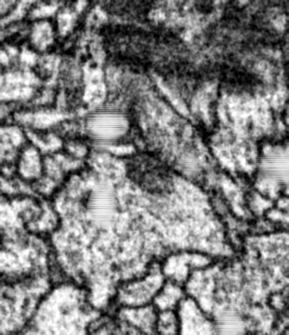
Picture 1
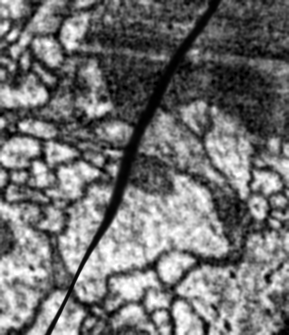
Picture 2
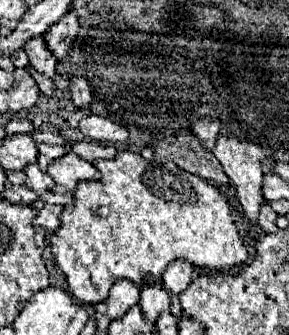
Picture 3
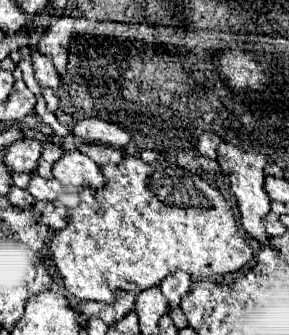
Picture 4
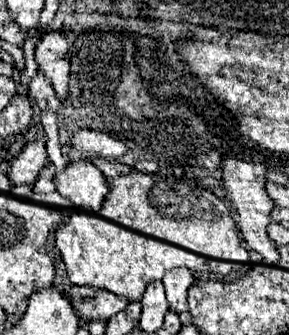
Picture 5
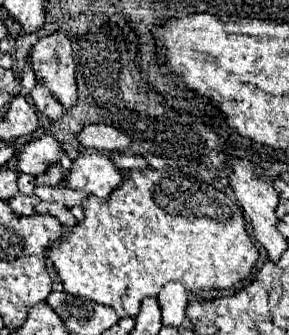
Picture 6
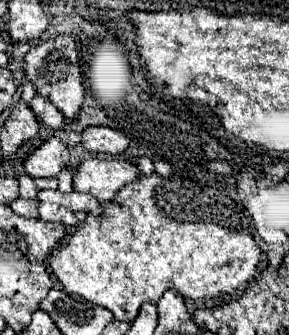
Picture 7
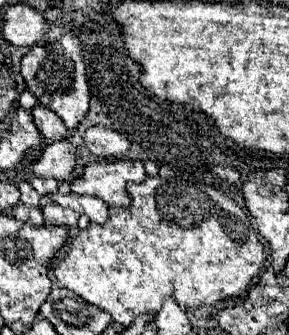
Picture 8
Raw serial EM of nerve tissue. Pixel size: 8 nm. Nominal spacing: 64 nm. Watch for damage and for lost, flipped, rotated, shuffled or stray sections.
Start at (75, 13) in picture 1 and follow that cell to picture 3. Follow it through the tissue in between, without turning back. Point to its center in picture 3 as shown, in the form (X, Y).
(59, 39)

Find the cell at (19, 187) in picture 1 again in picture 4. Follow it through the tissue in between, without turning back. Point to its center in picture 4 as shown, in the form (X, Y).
(20, 198)

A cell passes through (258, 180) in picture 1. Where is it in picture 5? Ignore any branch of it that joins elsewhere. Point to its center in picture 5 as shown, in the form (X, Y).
(283, 197)

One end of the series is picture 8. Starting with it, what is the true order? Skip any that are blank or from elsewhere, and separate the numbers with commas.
8, 7, 6, 5, 4, 3, 2, 1

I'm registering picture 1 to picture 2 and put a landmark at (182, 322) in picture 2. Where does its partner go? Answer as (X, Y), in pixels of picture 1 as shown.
(187, 325)

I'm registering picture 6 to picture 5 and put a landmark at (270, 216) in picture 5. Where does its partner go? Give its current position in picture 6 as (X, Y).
(272, 210)

